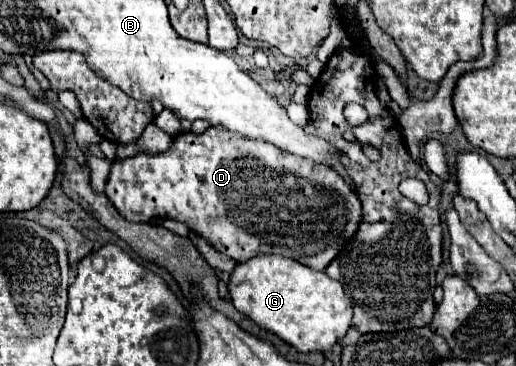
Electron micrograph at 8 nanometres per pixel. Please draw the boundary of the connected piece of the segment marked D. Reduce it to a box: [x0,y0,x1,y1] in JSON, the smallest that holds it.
[105,127,361,271]

